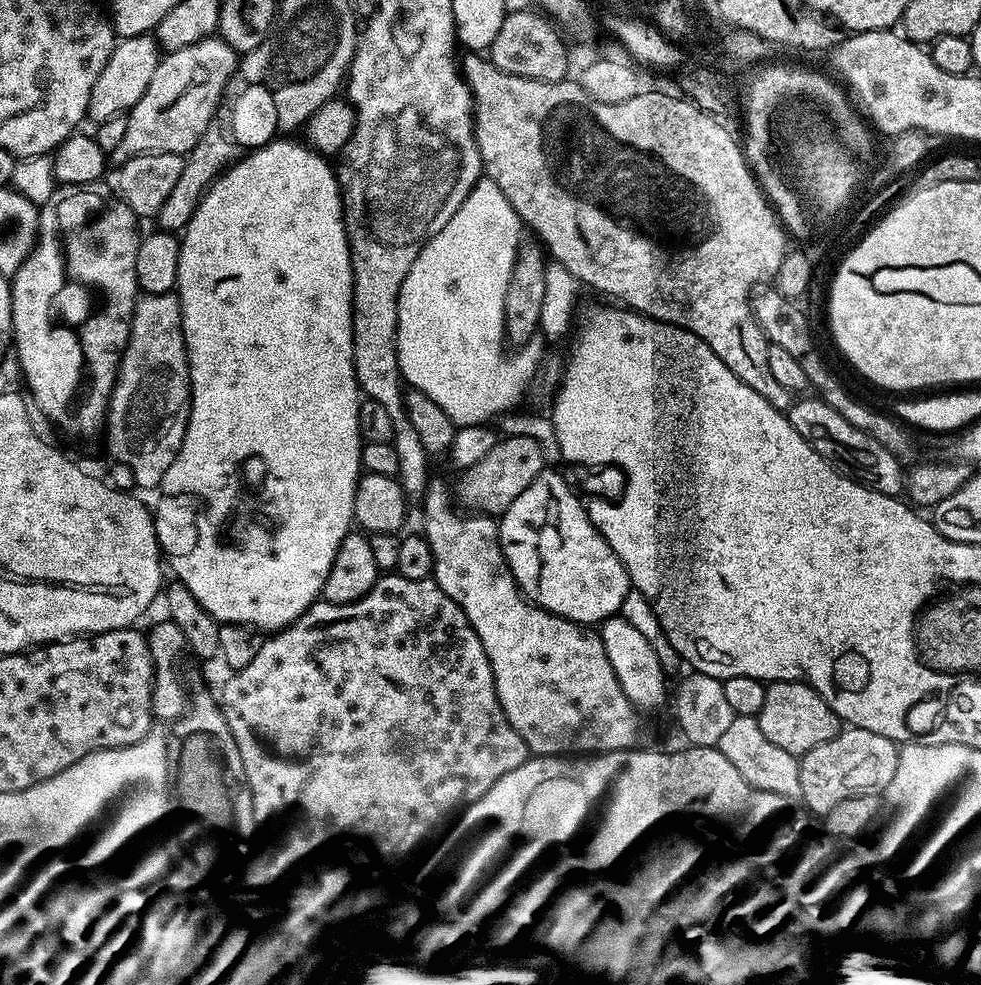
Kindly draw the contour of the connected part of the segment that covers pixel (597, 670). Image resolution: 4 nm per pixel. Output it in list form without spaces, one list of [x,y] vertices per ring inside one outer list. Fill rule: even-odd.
[[[436,478],[429,479],[428,488],[424,491],[422,501],[424,507],[424,528],[422,535],[428,540],[430,550],[434,554],[434,566],[432,576],[436,584],[446,595],[448,595],[456,605],[466,614],[474,634],[482,642],[482,650],[486,650],[486,658],[490,662],[490,670],[494,674],[494,686],[498,694],[498,702],[514,730],[526,742],[529,753],[538,756],[572,756],[573,754],[603,754],[606,752],[650,752],[657,747],[656,744],[664,736],[664,720],[658,713],[652,710],[642,710],[632,700],[627,689],[621,684],[619,678],[614,674],[610,666],[610,660],[606,658],[606,650],[602,642],[598,642],[598,634],[591,627],[583,624],[576,624],[572,620],[567,620],[561,616],[556,616],[548,612],[545,608],[540,608],[527,599],[523,592],[516,587],[516,580],[512,577],[512,572],[508,569],[508,564],[504,561],[504,555],[500,550],[500,529],[497,521],[488,514],[468,514],[458,510],[450,495],[450,488]]]

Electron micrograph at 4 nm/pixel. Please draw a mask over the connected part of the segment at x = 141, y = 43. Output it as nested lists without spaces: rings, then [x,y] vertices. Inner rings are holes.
[[[155,35],[123,37],[110,54],[106,70],[98,74],[94,90],[90,90],[87,119],[92,120],[93,125],[97,125],[106,122],[106,118],[127,114],[138,102],[138,98],[146,94],[146,86],[150,86],[150,78],[154,78],[154,70],[160,65],[161,59],[162,49]]]

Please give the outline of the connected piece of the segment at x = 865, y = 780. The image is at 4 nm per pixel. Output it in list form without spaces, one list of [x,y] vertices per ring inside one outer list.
[[[844,726],[830,738],[822,742],[814,742],[814,746],[806,746],[795,753],[792,765],[794,766],[796,804],[804,807],[809,814],[815,814],[826,810],[832,802],[843,796],[872,794],[879,790],[892,769],[892,746],[889,737],[879,736],[877,732],[871,732],[865,728]]]

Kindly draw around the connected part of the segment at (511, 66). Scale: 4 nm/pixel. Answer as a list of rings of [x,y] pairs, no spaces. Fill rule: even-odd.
[[[537,11],[512,12],[505,15],[502,27],[498,29],[494,42],[486,49],[487,59],[498,70],[531,80],[558,82],[569,75],[568,52],[553,23]],[[540,15],[540,16],[538,16]],[[553,28],[553,29],[552,29]]]

